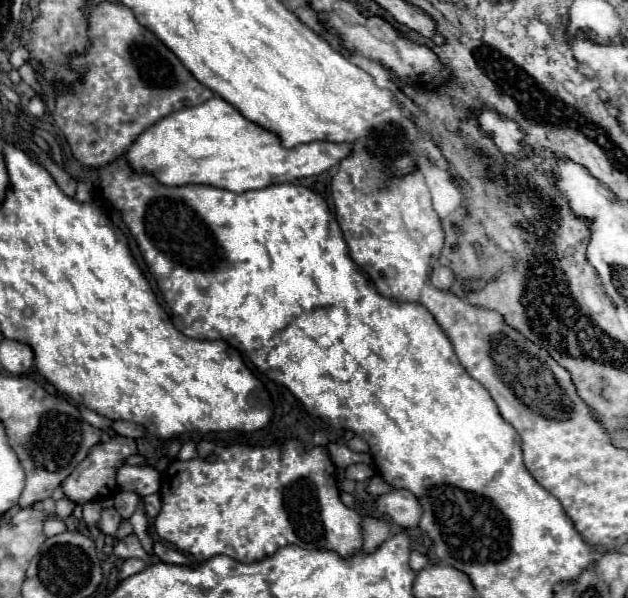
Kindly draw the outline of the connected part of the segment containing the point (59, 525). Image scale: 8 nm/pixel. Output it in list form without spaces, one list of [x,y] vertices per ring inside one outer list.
[[[47,518],[45,520],[45,524],[43,524],[43,532],[45,532],[45,536],[49,538],[49,536],[55,536],[55,534],[59,534],[59,532],[65,532],[67,530],[67,526],[65,526],[65,522],[63,520],[59,520],[59,518]]]

